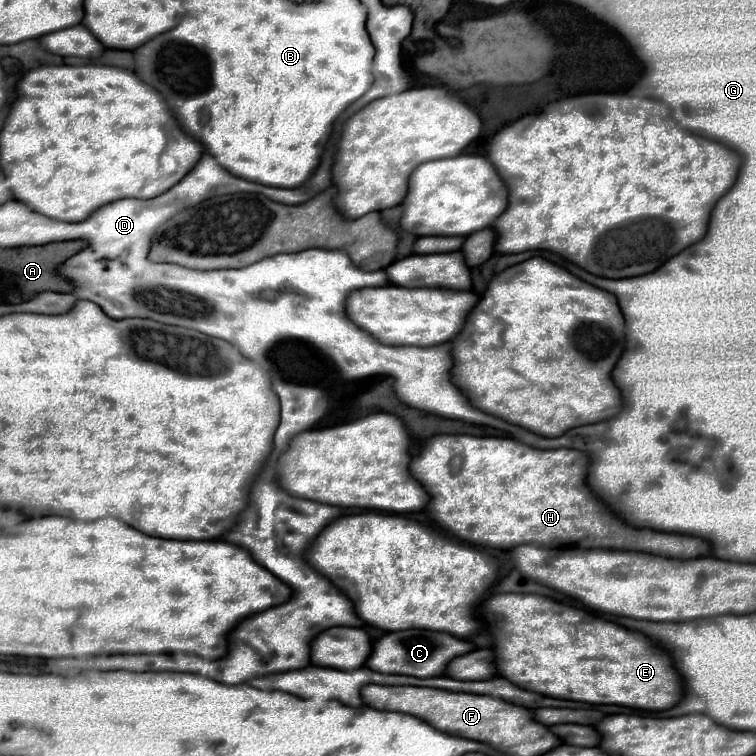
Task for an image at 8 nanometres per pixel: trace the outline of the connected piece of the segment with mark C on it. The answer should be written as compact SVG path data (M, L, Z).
M404 630L404 632L388 632L374 640L372 654L366 662L370 670L382 672L382 674L410 674L416 678L430 678L430 676L442 676L446 664L472 650L474 646L462 638L456 638L452 634L444 632L430 632L430 630Z

